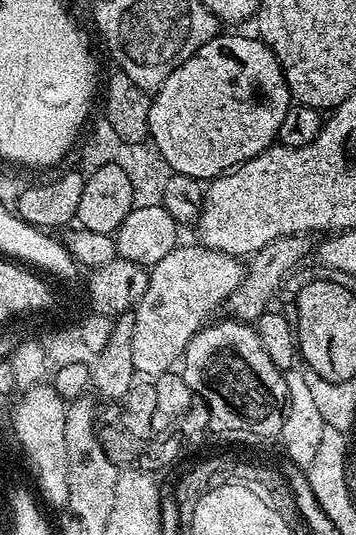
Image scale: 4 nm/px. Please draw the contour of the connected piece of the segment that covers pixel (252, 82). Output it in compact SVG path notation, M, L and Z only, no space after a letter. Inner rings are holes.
M221 33L213 37L210 41L206 41L206 45L202 45L197 51L186 61L182 61L182 65L178 65L170 73L170 77L166 77L166 81L161 87L156 88L151 96L148 115L148 136L153 147L162 158L166 161L166 165L170 165L172 172L185 174L186 177L197 179L199 181L211 181L217 175L225 174L237 167L241 163L250 161L254 157L258 157L263 151L268 150L277 142L280 130L282 129L282 117L286 117L289 107L293 106L294 96L288 89L288 82L280 68L278 57L274 57L274 53L264 44L259 37L252 39L248 35L227 35Z

